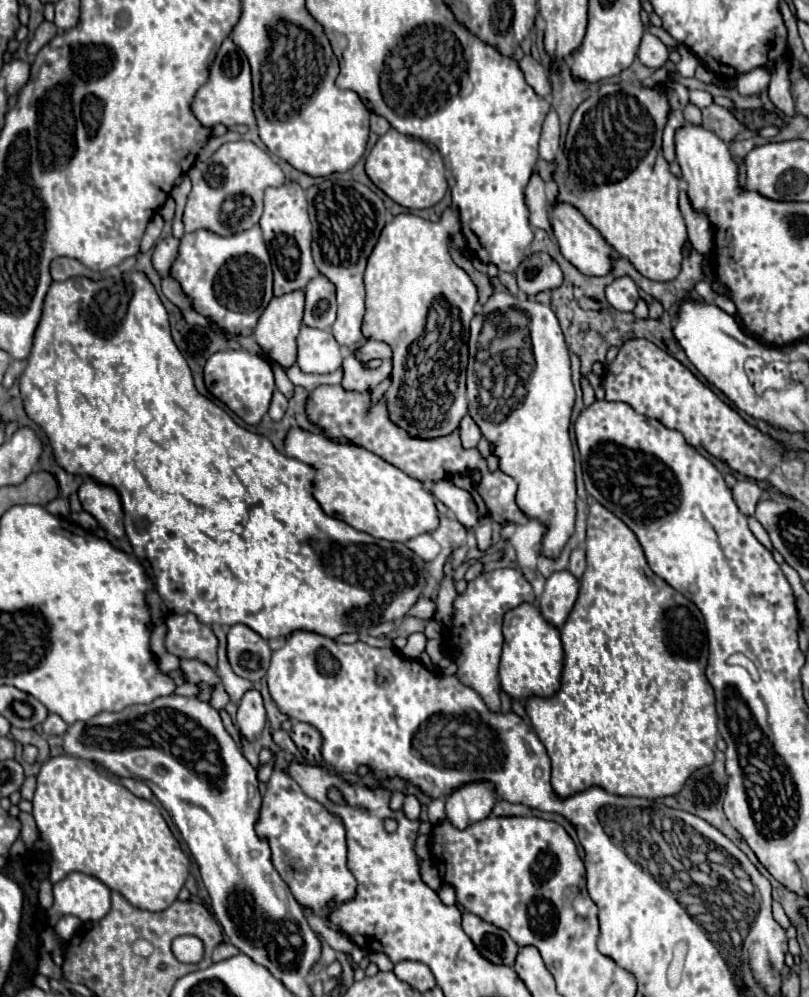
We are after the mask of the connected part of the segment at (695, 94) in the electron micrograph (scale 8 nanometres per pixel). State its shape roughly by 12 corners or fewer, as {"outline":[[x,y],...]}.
{"outline":[[690,90],[690,102],[698,108],[712,104],[706,90]]}

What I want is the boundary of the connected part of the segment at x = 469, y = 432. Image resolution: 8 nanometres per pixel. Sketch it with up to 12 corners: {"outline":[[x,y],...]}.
{"outline":[[466,414],[460,422],[460,438],[464,448],[478,444],[480,428]]}

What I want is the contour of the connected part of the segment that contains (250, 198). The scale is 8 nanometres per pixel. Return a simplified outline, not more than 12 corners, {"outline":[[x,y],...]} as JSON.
{"outline":[[254,142],[188,172],[186,232],[230,236],[262,216],[284,172]]}

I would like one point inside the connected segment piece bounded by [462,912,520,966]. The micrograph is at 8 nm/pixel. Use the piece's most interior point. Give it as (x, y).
(495, 945)

